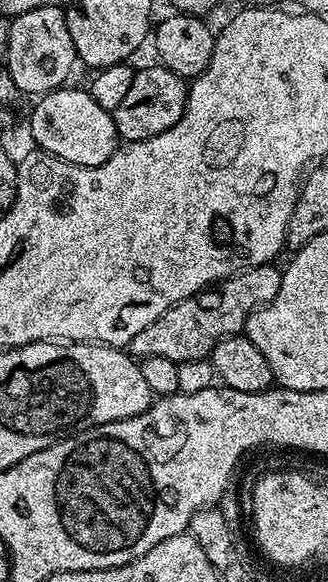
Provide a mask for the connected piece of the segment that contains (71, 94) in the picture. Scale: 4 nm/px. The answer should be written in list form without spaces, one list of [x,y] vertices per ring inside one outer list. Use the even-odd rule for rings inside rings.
[[[64,85],[56,91],[50,91],[36,102],[39,104],[31,111],[34,146],[70,163],[82,167],[96,167],[109,161],[120,142],[119,130],[115,128],[115,116],[112,112],[101,109],[97,101],[93,101],[90,90],[78,91],[71,86]]]

